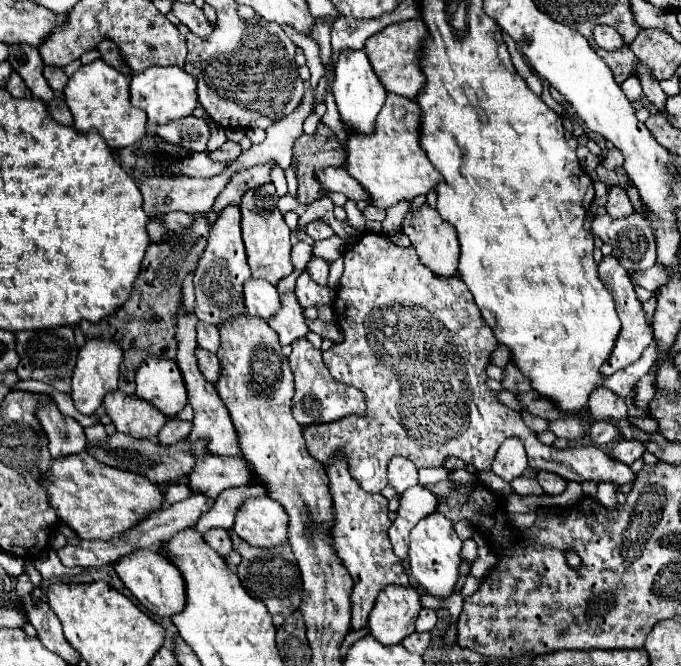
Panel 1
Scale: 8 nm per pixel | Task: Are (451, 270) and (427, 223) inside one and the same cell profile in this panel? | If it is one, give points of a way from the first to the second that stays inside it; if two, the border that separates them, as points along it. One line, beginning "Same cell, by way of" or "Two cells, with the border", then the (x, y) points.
Same cell, by way of (441, 246)

